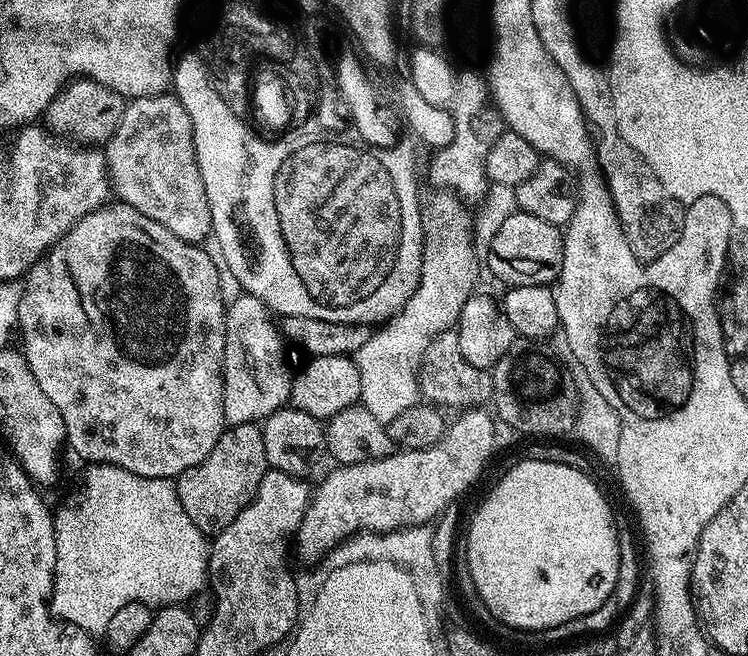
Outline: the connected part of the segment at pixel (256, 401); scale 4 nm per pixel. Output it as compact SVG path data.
M241 294L226 308L226 334L224 335L224 418L229 425L256 424L270 413L289 403L292 395L294 368L288 365L284 353L285 337L282 335L273 313L256 296Z

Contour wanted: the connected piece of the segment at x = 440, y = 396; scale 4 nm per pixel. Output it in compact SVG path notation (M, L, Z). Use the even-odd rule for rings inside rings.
M454 330L443 332L434 338L434 342L430 342L420 367L420 391L425 401L445 409L480 408L493 399L495 390L496 381L489 369L470 366L470 362L466 362L462 349L458 346L458 334Z

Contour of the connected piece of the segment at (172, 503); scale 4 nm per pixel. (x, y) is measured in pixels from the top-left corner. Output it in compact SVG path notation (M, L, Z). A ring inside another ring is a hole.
M92 464L89 472L85 474L84 481L80 484L80 493L61 510L60 516L55 517L56 526L56 560L55 560L55 582L52 586L52 597L49 607L57 619L65 620L67 624L78 626L82 630L93 634L104 634L110 626L110 620L122 606L127 603L144 603L153 609L159 610L169 606L180 606L188 600L200 587L209 583L208 575L208 553L210 551L210 540L205 532L198 530L194 522L190 520L190 514L182 506L182 502L176 493L176 485L172 480L162 478L146 478L138 474L130 474L130 470L122 470L113 464Z

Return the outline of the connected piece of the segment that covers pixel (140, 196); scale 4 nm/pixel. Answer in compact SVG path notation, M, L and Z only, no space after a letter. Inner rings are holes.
M161 94L129 99L124 106L122 122L118 122L114 134L106 141L106 163L111 191L120 195L121 205L138 210L146 218L166 226L170 234L188 244L203 245L212 236L210 202L198 170L190 114L186 114L186 106L182 106L177 96Z

